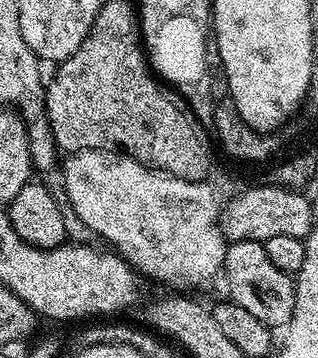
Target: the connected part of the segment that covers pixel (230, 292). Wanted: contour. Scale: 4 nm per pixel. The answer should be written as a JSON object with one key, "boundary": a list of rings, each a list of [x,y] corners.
{"boundary":[[[237,240],[227,245],[222,279],[227,279],[226,295],[237,306],[249,310],[266,328],[282,329],[290,324],[295,309],[295,281],[277,266],[265,254],[265,246],[258,240]]]}

